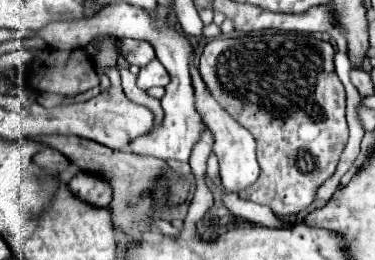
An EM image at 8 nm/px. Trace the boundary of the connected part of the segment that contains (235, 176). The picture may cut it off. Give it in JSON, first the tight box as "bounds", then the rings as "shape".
{"bounds":[191,65,259,193],"shape":[[[191,65],[191,79],[193,79],[193,87],[195,87],[197,111],[203,117],[205,125],[209,127],[211,135],[213,135],[213,153],[219,159],[219,175],[221,175],[223,187],[231,193],[239,193],[245,187],[253,185],[259,177],[259,165],[257,165],[257,159],[255,159],[255,139],[225,109],[219,107],[219,103],[213,99],[213,95],[209,95],[209,89],[205,87],[195,65]]]}

